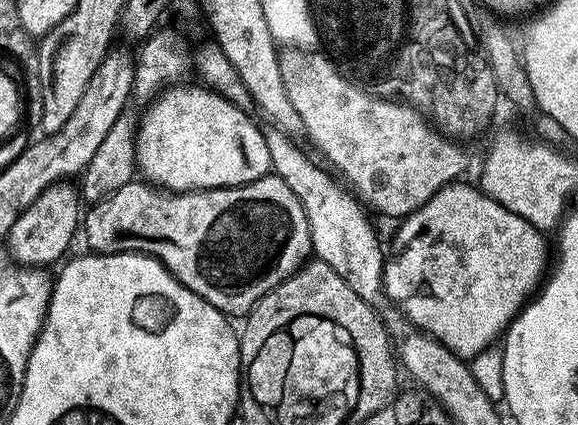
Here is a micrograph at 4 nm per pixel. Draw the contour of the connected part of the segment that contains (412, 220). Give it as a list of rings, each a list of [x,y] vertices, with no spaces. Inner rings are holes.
[[[464,180],[443,186],[433,198],[401,221],[404,223],[392,238],[396,270],[387,271],[382,286],[394,301],[400,302],[409,320],[420,329],[417,331],[431,336],[463,360],[475,358],[507,331],[513,319],[537,293],[536,285],[548,266],[548,242],[542,231],[531,226],[516,211],[508,210],[501,202],[472,186],[467,186]]]

